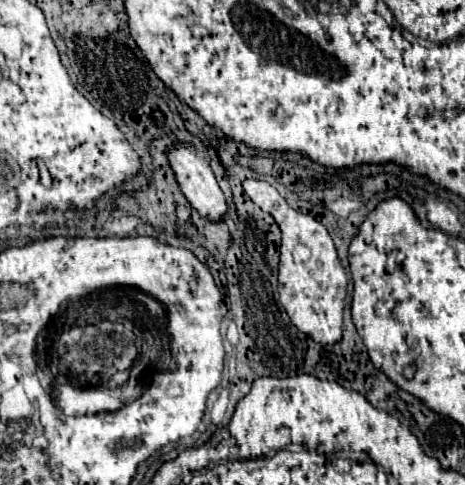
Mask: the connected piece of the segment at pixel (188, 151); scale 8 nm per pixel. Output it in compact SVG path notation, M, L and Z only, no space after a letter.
M176 145L170 153L170 165L188 203L208 221L218 223L228 211L228 201L218 187L210 165L192 145Z

